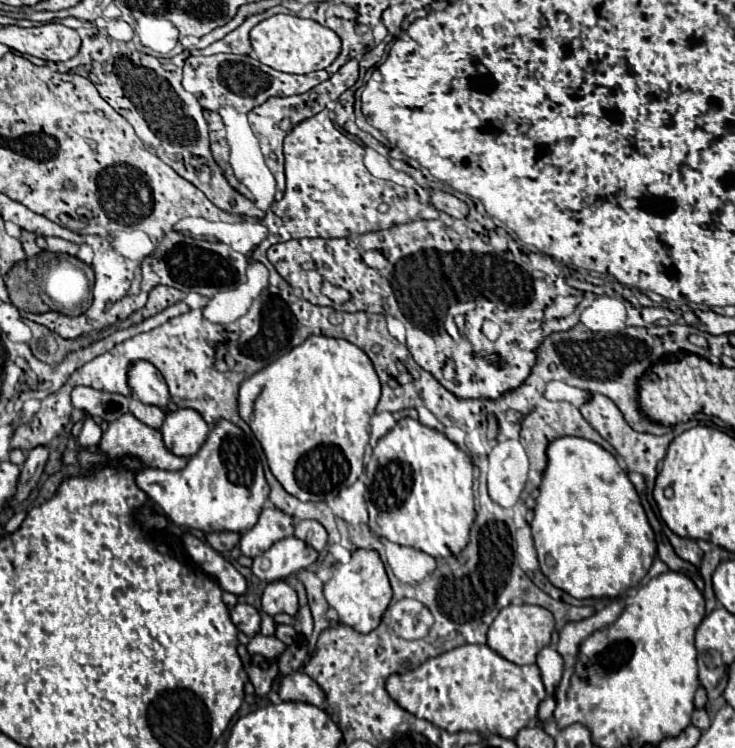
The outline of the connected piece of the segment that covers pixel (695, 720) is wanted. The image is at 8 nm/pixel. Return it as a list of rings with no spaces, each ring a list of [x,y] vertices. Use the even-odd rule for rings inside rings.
[[[705,708],[695,710],[695,712],[693,712],[693,716],[691,716],[691,724],[693,724],[693,726],[697,726],[701,732],[705,732],[705,730],[709,728],[709,724],[711,724],[711,718],[709,718],[707,710],[705,710]]]

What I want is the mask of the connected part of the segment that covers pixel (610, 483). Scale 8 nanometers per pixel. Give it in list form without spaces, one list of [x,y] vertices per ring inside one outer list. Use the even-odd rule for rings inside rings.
[[[563,436],[555,438],[547,446],[547,468],[539,484],[539,496],[533,508],[535,516],[531,520],[531,532],[539,562],[551,554],[555,566],[541,566],[547,580],[571,594],[573,598],[617,598],[625,590],[635,588],[647,576],[653,558],[657,554],[655,534],[647,522],[641,498],[631,484],[627,472],[617,464],[615,456],[601,448],[599,444],[577,438]]]

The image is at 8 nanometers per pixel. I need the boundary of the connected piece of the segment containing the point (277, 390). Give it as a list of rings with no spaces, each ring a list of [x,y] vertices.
[[[309,336],[301,346],[293,348],[291,352],[287,352],[279,360],[271,362],[265,368],[265,372],[267,372],[267,382],[265,382],[261,394],[255,400],[253,420],[249,422],[249,426],[251,426],[253,434],[257,436],[257,440],[263,446],[263,452],[267,456],[267,462],[269,462],[269,468],[271,468],[273,476],[283,484],[283,488],[289,494],[301,498],[303,502],[307,502],[307,500],[311,500],[311,502],[331,502],[339,494],[341,488],[351,486],[363,472],[363,456],[365,456],[365,448],[369,444],[369,420],[375,414],[375,406],[377,406],[379,394],[381,394],[381,384],[379,384],[379,378],[375,374],[375,368],[371,364],[369,356],[359,346],[351,344],[349,340],[337,340],[337,338],[327,338],[327,336]]]

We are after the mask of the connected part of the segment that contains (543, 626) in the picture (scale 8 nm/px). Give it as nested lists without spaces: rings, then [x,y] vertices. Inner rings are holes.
[[[509,604],[507,608],[501,608],[493,624],[489,626],[487,632],[487,644],[493,648],[497,654],[507,658],[513,664],[533,664],[535,656],[541,648],[549,646],[551,634],[555,628],[553,614],[543,608],[543,606],[533,606],[533,604]]]

